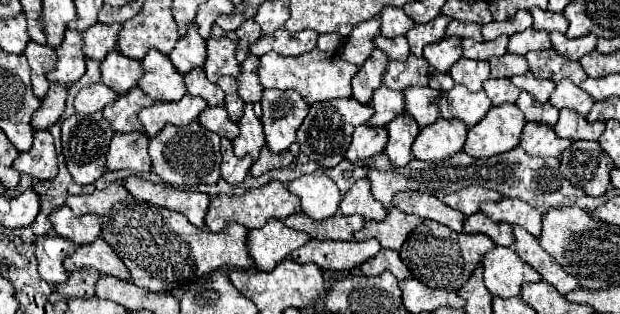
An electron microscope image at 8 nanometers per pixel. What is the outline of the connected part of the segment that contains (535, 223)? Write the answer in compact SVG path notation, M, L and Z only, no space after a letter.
M502 198L500 202L484 202L482 212L494 222L506 222L512 226L518 224L536 238L542 234L542 214L524 200Z

